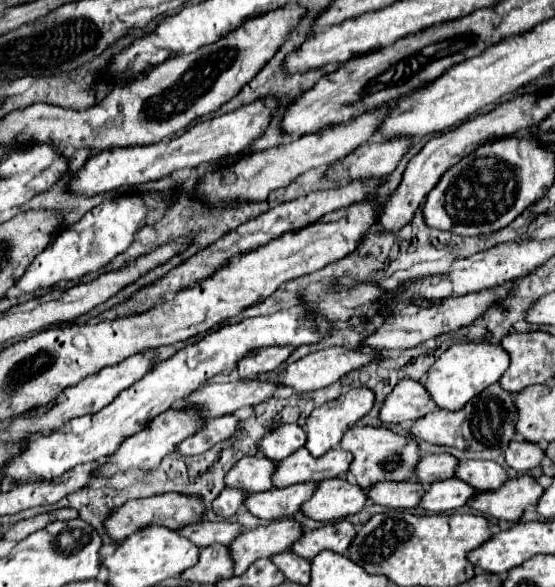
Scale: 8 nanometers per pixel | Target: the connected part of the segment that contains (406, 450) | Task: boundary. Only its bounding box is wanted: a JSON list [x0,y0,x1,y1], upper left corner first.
[342,426,418,490]

